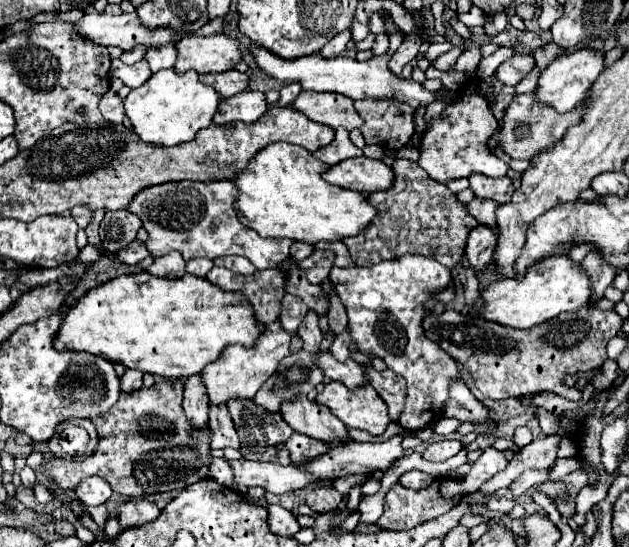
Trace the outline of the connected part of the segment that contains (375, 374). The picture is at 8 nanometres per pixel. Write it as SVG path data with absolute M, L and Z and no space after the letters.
M368 365L366 371L368 371L370 385L386 401L388 415L390 415L392 423L398 423L398 415L402 413L402 407L406 403L406 383L404 383L404 379L390 369L376 371L372 365Z

